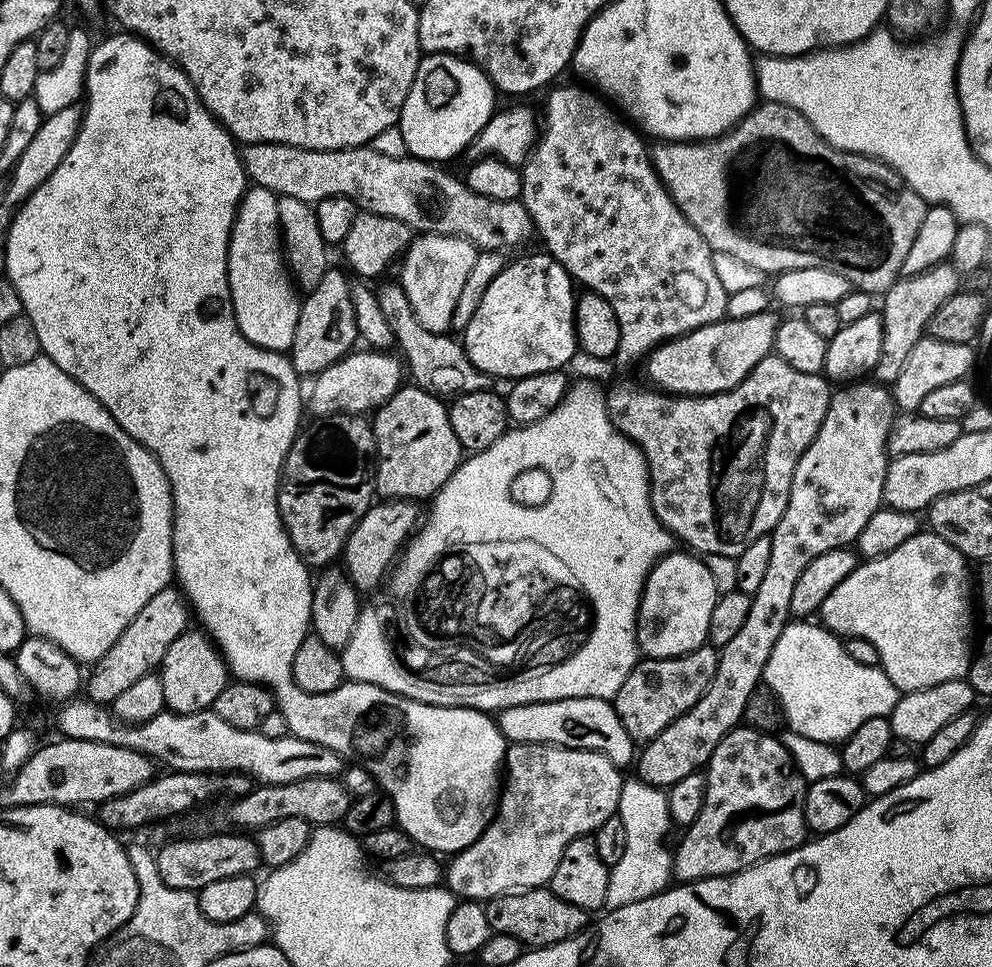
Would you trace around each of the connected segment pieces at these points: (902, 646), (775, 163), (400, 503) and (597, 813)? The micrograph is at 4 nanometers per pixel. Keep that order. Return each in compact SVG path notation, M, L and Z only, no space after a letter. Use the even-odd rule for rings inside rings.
M921 530L914 538L902 542L898 550L857 563L855 570L830 590L830 598L826 598L820 607L819 619L823 627L841 638L857 636L866 638L866 642L874 642L874 650L880 655L879 667L901 693L963 680L974 655L974 584L968 581L968 567L969 561L958 549L950 546L950 542L935 536L931 530Z
M767 102L757 103L752 111L742 117L729 132L722 136L715 136L713 140L694 140L691 142L660 142L657 148L651 149L652 165L664 183L664 189L670 198L682 210L688 221L698 230L698 234L708 243L713 253L730 254L730 258L738 258L738 262L746 262L746 266L754 266L762 274L779 274L789 272L795 268L809 268L818 266L826 270L834 270L834 274L842 274L852 283L853 289L873 294L887 292L890 285L901 279L902 262L906 262L906 253L914 243L918 230L922 230L922 218L928 213L929 205L916 193L911 186L888 164L877 160L874 156L863 156L857 152L844 152L830 142L823 140L806 122L798 110L781 104Z
M381 499L373 503L362 519L348 535L342 553L342 567L352 580L356 591L361 594L372 592L380 584L380 579L388 572L388 567L397 563L402 549L412 539L422 520L422 512L410 500Z
M509 743L504 757L504 768L506 769L506 775L502 780L502 791L498 796L496 815L492 817L492 821L488 823L484 833L481 834L474 843L470 846L466 846L461 852L455 853L455 855L449 859L452 861L446 864L446 887L448 891L466 900L487 902L502 894L518 894L526 890L534 890L535 888L543 888L551 885L552 875L554 874L555 868L558 867L558 862L561 860L562 853L565 852L566 846L570 846L570 842L574 842L574 838L594 833L607 819L617 815L620 806L620 791L624 785L625 777L622 775L621 769L617 768L614 762L610 762L610 758L606 758L597 752L578 750L577 748L563 748L557 744Z

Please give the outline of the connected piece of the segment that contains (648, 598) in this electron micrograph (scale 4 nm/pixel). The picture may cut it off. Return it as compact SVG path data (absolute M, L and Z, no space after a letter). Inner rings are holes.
M673 550L658 561L650 571L644 583L644 592L640 595L640 609L636 615L636 647L645 657L661 660L690 654L705 647L710 630L710 613L714 611L718 587L712 572L703 564L699 555L688 550Z

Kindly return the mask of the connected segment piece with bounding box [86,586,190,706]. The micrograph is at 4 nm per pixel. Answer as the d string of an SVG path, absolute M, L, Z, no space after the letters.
M169 586L158 590L158 594L154 594L154 598L150 598L142 610L138 610L130 626L122 630L118 642L110 646L101 660L91 665L92 673L86 676L87 699L95 704L110 706L137 678L156 672L162 658L166 658L166 650L170 650L174 638L189 631L188 616L190 620L190 605L179 587Z

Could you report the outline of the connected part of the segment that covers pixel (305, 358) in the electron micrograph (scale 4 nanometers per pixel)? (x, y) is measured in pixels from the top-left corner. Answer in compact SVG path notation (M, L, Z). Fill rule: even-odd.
M336 266L329 267L318 286L308 290L300 300L298 326L294 326L290 359L294 370L301 377L315 377L317 372L326 370L331 364L347 356L353 351L355 344L352 343L357 343L354 302L350 298L352 284L348 280L349 273L344 272L339 272Z

